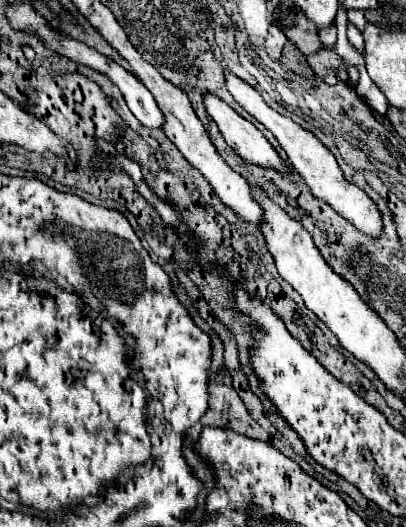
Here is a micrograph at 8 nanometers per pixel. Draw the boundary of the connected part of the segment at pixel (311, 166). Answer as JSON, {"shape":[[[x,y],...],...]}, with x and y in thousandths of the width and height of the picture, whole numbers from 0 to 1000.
{"shape":[[[552,131],[552,142],[557,142],[557,165],[571,176],[571,184],[596,199],[601,211],[611,211],[631,230],[640,230],[660,249],[675,252],[675,260],[685,264],[685,271],[695,275],[695,283],[709,294],[709,306],[734,324],[744,343],[764,355],[768,370],[803,381],[833,408],[842,408],[852,419],[862,419],[872,431],[882,431],[882,438],[911,446],[911,454],[936,454],[946,435],[941,435],[941,404],[936,404],[931,389],[901,370],[897,359],[862,347],[842,332],[837,313],[828,309],[828,298],[808,287],[808,279],[778,256],[768,256],[749,241],[739,241],[734,233],[724,233],[714,222],[700,222],[685,211],[675,211],[670,203],[660,203],[655,192],[645,188],[645,180],[626,165],[616,165],[596,150],[586,150],[576,139]]]}

